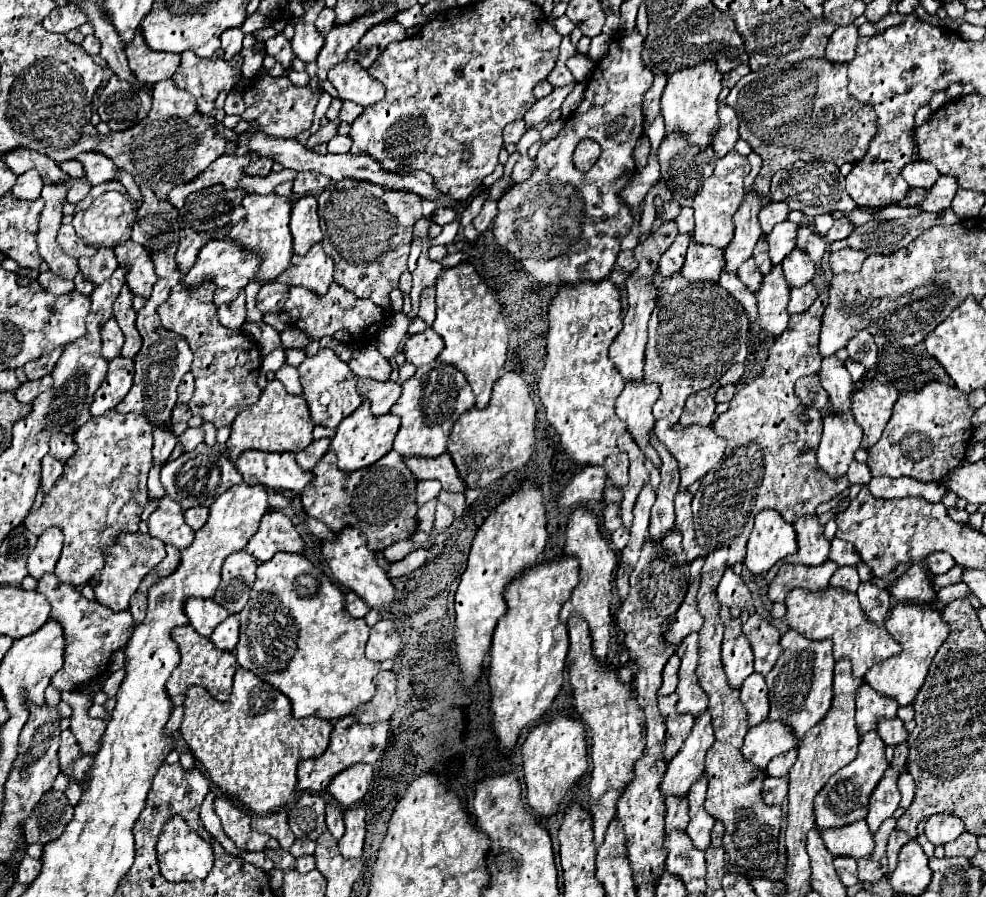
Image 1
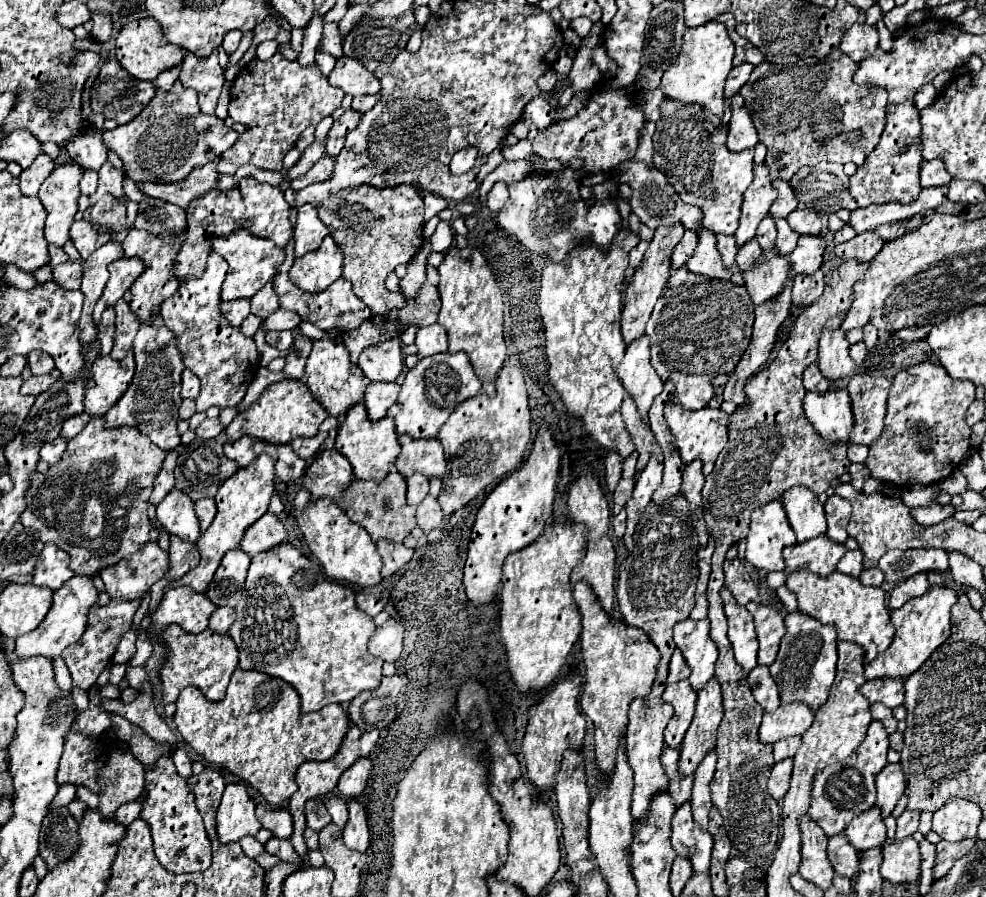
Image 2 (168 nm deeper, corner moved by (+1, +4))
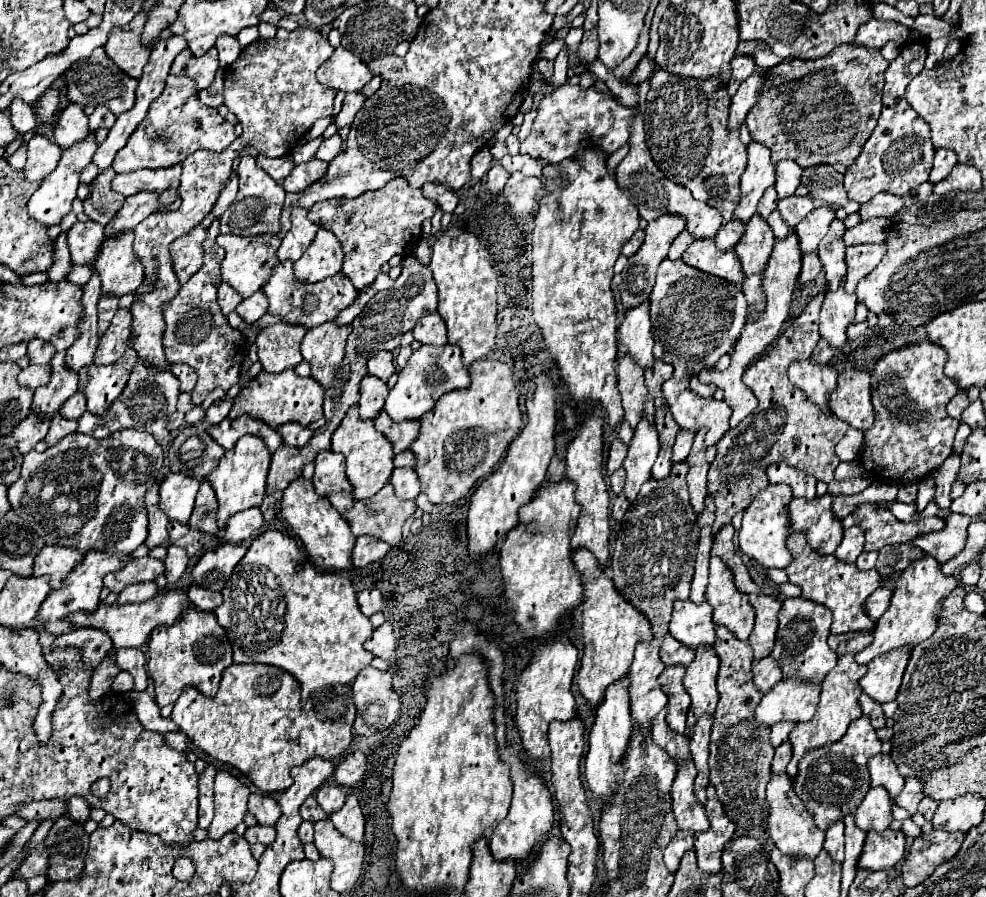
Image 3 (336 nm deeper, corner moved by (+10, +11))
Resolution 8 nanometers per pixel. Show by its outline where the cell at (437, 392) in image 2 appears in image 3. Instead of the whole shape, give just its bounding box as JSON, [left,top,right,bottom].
[384,344,470,420]

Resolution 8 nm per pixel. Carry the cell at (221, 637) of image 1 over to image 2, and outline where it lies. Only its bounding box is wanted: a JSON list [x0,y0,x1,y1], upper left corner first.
[209,607,235,633]

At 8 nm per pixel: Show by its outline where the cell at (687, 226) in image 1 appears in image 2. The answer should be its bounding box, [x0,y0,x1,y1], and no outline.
[687,231,731,279]

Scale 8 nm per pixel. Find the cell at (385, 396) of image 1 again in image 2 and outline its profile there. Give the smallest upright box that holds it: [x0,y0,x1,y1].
[363,383,399,421]

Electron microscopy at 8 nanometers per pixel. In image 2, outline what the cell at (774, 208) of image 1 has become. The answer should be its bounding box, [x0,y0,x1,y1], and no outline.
[769,179,799,219]

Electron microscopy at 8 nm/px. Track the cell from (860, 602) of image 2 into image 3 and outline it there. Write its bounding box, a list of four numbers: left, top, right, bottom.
[786,534,880,634]

